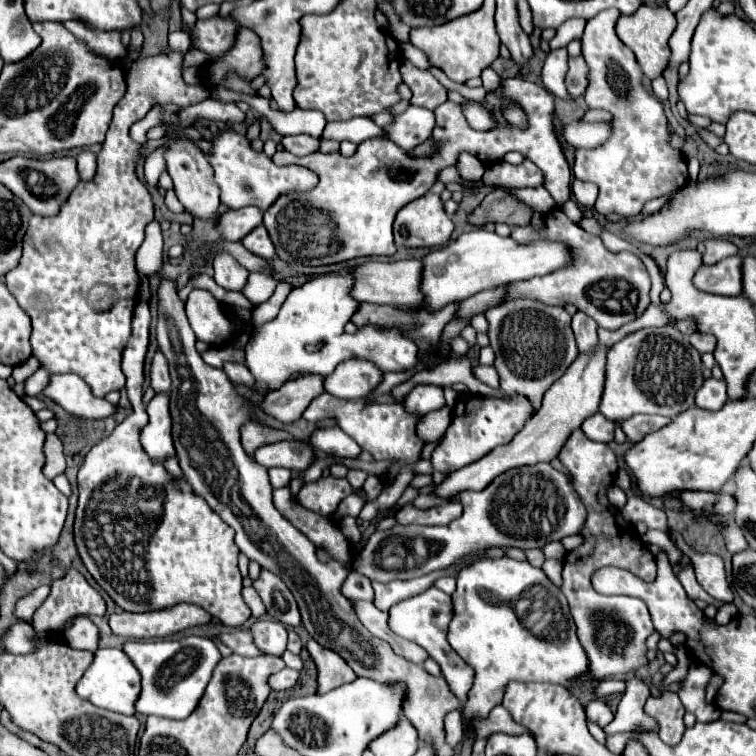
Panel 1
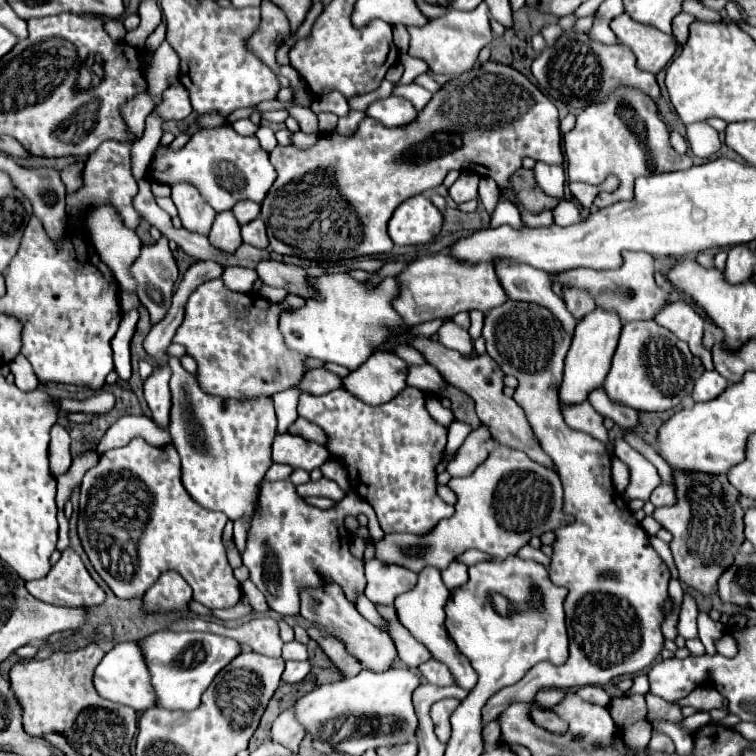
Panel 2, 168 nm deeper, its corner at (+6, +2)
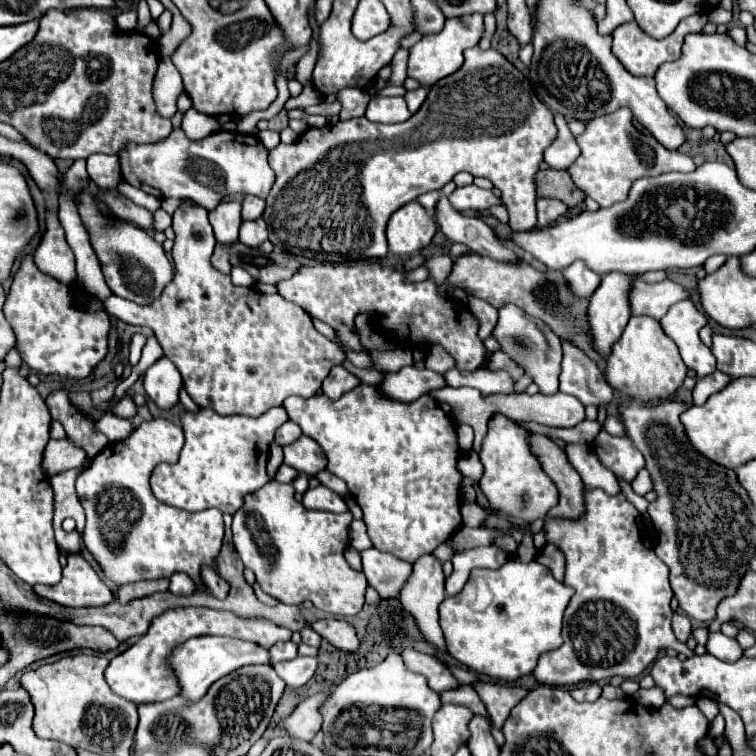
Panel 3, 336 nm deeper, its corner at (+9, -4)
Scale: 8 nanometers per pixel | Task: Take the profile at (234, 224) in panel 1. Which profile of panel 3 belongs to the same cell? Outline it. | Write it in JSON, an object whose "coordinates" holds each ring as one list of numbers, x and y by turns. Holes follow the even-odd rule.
{"coordinates":[[246,196,242,202,242,220,256,220,260,218,264,212,264,200,254,198,254,196]]}

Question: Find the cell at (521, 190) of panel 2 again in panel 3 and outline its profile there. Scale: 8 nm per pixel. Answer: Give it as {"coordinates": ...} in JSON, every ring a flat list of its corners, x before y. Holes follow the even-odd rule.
{"coordinates":[[540,170,536,174,536,196,538,198,556,198,564,202,568,208,580,204,584,200,582,190,570,182,570,174,566,170]]}

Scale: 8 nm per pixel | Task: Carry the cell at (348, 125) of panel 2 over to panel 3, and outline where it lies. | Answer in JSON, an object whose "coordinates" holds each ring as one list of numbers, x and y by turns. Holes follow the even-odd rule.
{"coordinates":[[346,88,338,94,338,100,342,102,340,120,350,120,350,118,356,118,356,116,364,116,366,106,370,102,370,94,366,90]]}

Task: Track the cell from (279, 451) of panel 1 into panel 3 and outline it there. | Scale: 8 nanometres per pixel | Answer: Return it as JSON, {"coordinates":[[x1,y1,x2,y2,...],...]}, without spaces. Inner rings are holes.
{"coordinates":[[302,436,298,438,298,442,284,446,284,464,292,466,300,474,316,476,320,470,326,468,326,456,312,438]]}

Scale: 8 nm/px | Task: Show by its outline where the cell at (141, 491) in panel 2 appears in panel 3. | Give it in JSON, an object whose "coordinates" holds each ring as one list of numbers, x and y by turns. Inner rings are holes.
{"coordinates":[[162,418,142,422,126,440,108,444,76,478,76,492,86,510,84,544,106,580,114,586,184,572,202,590,202,566,216,570,216,558,224,538,222,512,212,508,192,514,162,504,150,490,152,470,162,462,176,462,182,446,184,434,180,426]]}

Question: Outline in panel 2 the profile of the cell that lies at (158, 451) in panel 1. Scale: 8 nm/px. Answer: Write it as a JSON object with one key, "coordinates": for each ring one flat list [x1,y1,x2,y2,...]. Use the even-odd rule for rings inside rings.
{"coordinates":[[159,366,153,370,153,374,145,380,145,400,151,408,153,420,159,426,169,424,169,412,171,412,171,392,169,392,169,366]]}

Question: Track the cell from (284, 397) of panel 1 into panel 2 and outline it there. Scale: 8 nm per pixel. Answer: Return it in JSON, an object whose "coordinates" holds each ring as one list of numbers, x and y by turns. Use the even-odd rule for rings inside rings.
{"coordinates":[[315,368,315,370,309,370,305,374,305,378,301,380,299,388,307,394,325,394,325,392,331,392,335,388,341,388,343,386,343,378,325,370,325,368]]}

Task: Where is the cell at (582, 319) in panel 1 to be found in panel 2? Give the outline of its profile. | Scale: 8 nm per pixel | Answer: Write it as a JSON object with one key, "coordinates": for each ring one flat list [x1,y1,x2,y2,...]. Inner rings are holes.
{"coordinates":[[563,288,563,300,569,308,569,312,573,312,573,316,577,320,581,320,585,314,589,314,595,308,595,300,593,296,589,296,589,292,581,290,581,288]]}

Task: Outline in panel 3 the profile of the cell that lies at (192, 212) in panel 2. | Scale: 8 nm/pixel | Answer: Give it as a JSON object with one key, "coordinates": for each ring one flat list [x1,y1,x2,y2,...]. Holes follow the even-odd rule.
{"coordinates":[[184,202,178,206,172,218,172,228,176,232,172,248,176,274,174,280,164,288,158,302,140,305,112,294,108,300,104,300,104,310,116,320,146,326,152,330,166,358,170,358,182,374,186,392,196,404,200,404,200,408,212,408,218,414,244,414,258,418,270,408,282,406,288,396,314,396,320,390,322,380,326,378,330,368,338,366,346,358,342,348,322,336,300,306,284,300,278,294,268,296,256,292,254,288,234,286,230,282,230,276,218,274,210,266,210,256,214,252,216,240,206,210]]}

